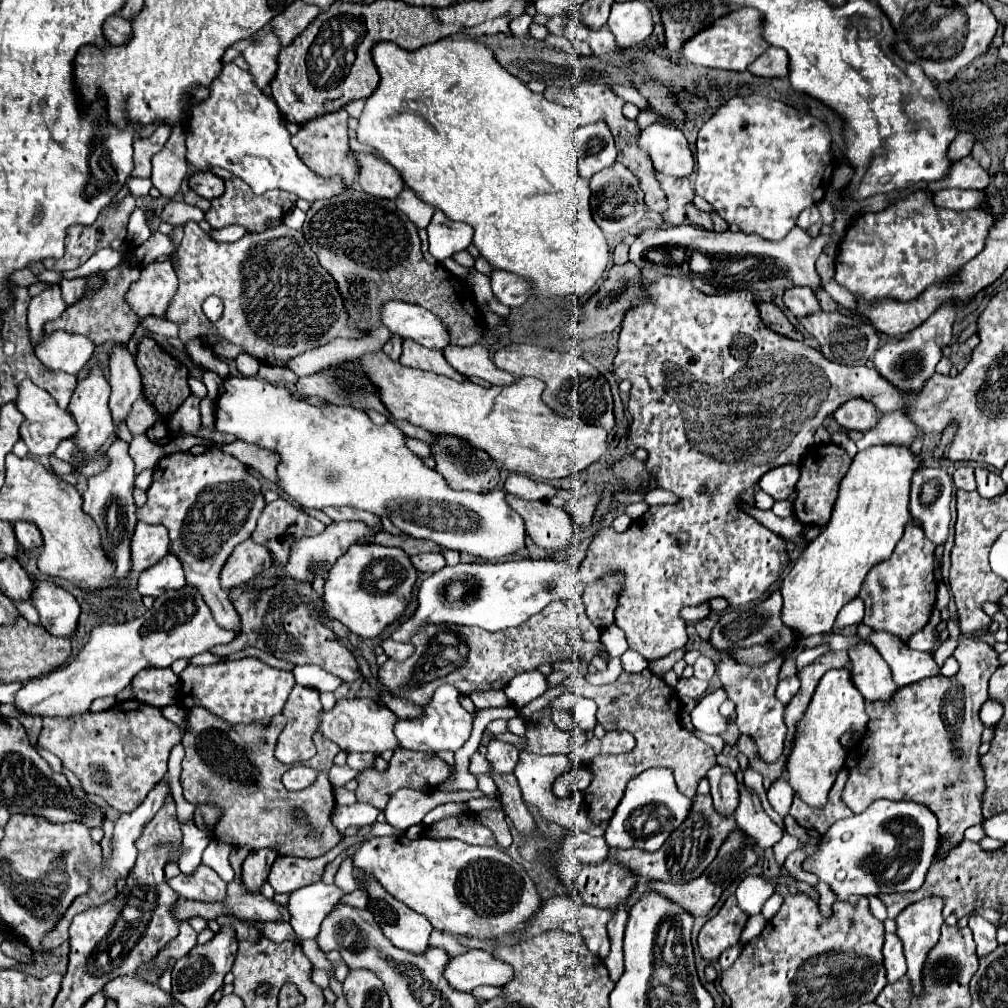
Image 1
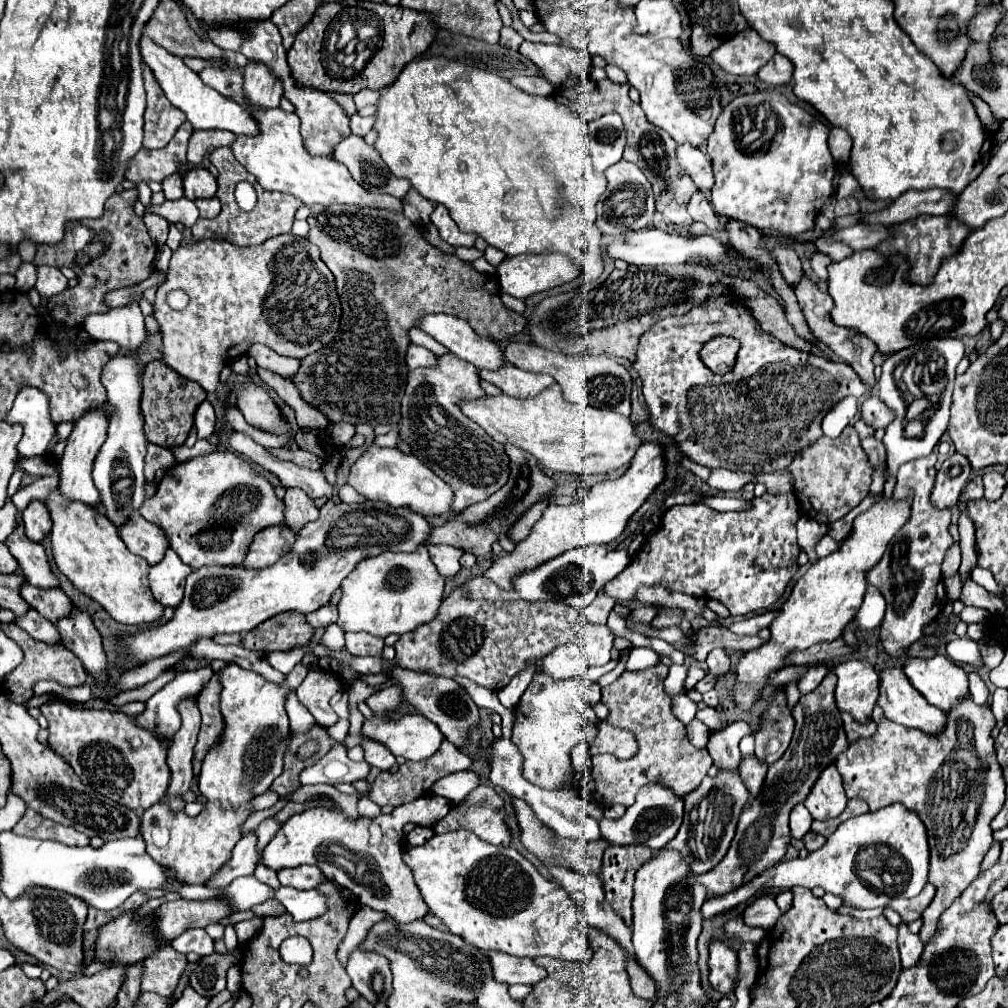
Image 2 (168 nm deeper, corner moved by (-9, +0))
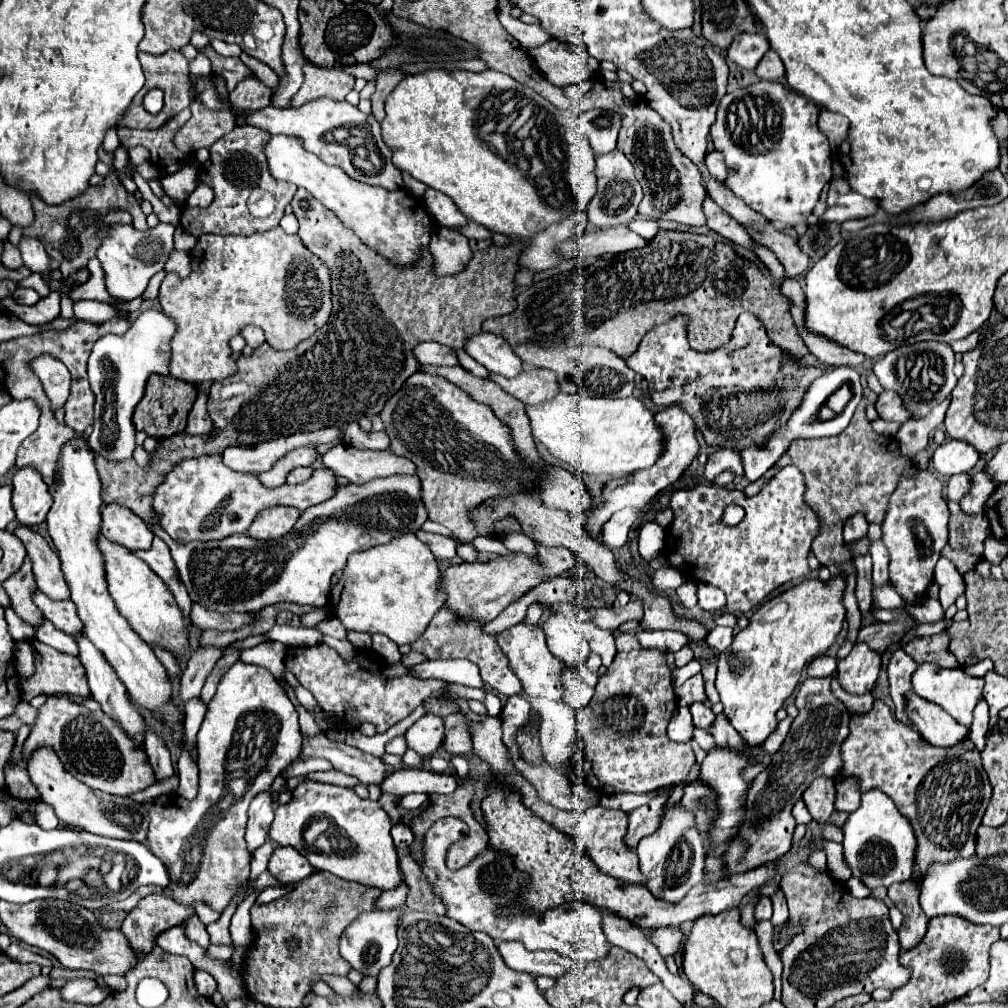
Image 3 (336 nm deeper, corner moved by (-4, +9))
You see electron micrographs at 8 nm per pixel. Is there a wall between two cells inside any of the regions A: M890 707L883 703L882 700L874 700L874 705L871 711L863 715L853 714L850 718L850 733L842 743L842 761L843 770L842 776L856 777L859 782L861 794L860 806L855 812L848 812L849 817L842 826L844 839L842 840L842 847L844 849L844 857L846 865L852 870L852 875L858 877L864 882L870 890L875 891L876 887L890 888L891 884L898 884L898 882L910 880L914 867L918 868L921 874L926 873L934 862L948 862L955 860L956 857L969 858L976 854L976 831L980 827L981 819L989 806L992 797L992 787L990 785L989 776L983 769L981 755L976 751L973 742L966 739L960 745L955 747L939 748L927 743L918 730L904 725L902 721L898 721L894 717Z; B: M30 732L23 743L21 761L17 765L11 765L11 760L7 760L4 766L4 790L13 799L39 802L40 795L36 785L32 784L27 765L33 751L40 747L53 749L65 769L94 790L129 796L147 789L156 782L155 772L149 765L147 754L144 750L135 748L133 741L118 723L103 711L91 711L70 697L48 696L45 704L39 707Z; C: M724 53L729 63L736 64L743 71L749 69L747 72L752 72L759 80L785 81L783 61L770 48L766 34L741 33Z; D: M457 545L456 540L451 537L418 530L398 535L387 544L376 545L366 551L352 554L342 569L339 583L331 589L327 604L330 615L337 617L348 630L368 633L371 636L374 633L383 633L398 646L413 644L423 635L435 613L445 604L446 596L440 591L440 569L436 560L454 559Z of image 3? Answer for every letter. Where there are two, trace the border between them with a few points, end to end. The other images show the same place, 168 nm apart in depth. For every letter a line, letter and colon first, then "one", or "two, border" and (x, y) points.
A: two, border (862, 794), (871, 788), (879, 788), (908, 820), (916, 840), (915, 866)
B: one
C: two, border (770, 48), (760, 60), (751, 71)
D: two, border (415, 532), (414, 534), (429, 549), (435, 560)

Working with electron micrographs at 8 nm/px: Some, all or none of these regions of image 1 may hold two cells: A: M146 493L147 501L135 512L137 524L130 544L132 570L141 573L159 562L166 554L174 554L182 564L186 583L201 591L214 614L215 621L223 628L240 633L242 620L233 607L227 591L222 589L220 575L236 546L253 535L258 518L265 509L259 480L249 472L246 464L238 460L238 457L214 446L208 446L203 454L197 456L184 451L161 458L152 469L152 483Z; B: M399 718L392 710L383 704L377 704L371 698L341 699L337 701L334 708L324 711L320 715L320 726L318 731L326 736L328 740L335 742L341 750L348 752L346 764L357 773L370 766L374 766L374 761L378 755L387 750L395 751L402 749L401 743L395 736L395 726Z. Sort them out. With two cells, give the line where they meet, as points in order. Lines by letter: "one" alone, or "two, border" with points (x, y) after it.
A: two, border (137, 521), (161, 524), (167, 531), (169, 552)
B: two, border (348, 753), (370, 751), (377, 755)

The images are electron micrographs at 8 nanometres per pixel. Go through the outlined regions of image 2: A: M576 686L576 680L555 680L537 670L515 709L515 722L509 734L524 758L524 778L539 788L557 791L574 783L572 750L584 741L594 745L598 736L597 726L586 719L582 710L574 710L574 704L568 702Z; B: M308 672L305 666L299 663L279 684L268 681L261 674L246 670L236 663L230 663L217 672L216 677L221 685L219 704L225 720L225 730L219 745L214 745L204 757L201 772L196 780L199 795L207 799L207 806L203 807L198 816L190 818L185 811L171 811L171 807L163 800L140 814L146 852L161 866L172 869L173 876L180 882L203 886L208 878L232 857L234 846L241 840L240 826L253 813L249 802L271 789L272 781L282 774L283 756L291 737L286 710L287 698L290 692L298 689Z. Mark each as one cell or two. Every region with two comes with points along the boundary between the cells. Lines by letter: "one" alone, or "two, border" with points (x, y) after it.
A: one
B: one

